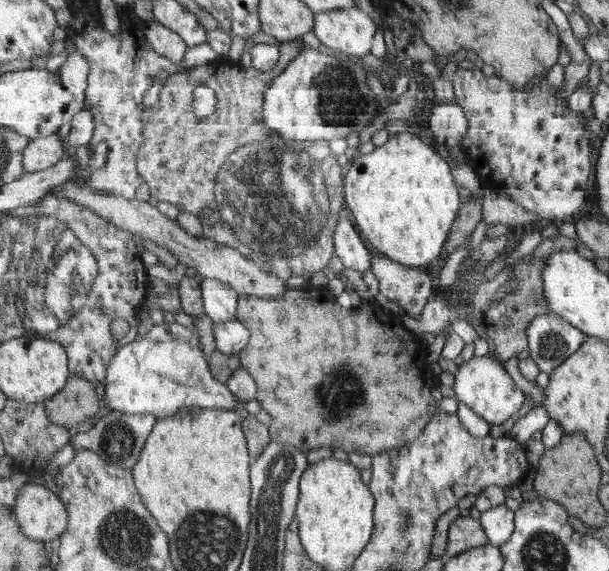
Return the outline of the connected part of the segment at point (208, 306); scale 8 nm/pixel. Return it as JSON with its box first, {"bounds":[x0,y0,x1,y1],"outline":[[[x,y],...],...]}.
{"bounds":[202,279,239,322],"outline":[[[207,279],[202,283],[203,304],[213,322],[238,320],[239,293],[228,283]]]}

